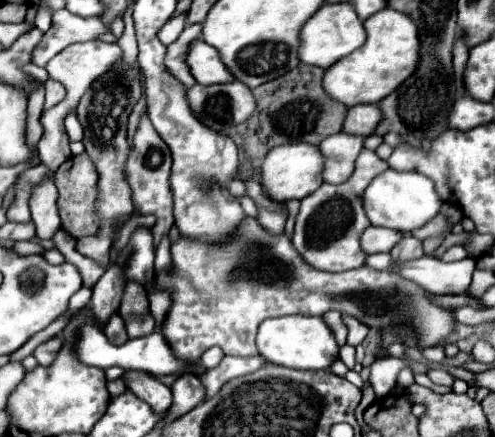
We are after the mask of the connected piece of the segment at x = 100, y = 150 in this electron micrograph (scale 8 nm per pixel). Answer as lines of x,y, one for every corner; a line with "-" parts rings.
118,60
118,66
114,70
108,70
90,86
88,94
84,94
78,102
76,114
78,120
84,128
84,148
86,154
90,154
90,160
94,162
94,168
98,170
98,198
96,198
96,214
98,214
98,230
92,236
80,238
76,242
76,250
80,254
86,254
86,258
94,258
100,266
108,266
108,250
112,246
112,234
116,222
122,218
130,216
134,206
130,200
130,188
124,180
122,168
124,162
130,154
130,144
126,138
126,126
128,126
128,116
134,108
134,104
142,96
142,82
140,82
140,66
138,62
134,64
124,64
124,60

